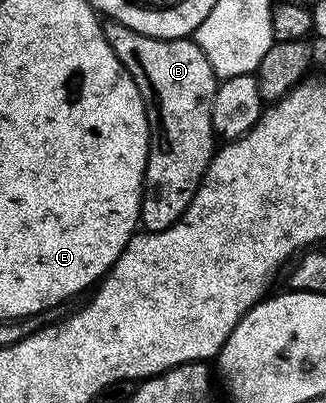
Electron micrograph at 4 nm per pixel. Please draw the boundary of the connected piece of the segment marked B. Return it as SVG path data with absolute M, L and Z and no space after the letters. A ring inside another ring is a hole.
M112 20L106 21L104 27L107 44L111 44L115 56L119 56L123 68L127 68L131 80L135 80L143 96L149 121L149 155L145 165L145 188L141 191L140 225L151 234L163 232L171 228L171 224L178 222L183 212L187 212L214 156L215 135L211 124L211 104L217 95L219 79L211 64L207 64L207 56L203 56L192 37L152 38L128 30L123 24Z

